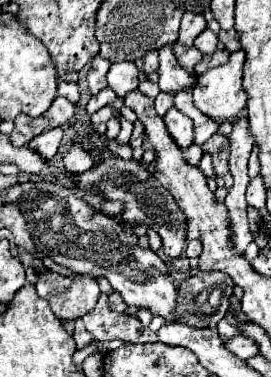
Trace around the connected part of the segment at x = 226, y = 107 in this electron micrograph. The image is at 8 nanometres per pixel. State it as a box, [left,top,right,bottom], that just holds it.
[193,53,247,121]

